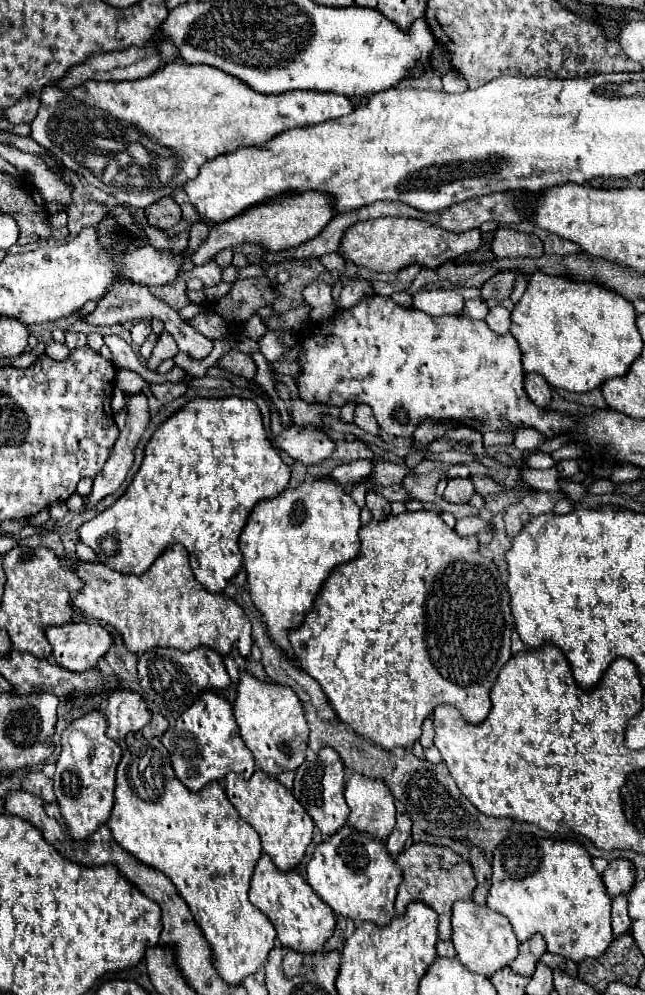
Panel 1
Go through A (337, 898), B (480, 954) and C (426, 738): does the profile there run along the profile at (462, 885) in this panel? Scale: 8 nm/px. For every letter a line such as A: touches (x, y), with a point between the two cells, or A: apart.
A: touches (398, 886)
B: touches (451, 914)
C: apart

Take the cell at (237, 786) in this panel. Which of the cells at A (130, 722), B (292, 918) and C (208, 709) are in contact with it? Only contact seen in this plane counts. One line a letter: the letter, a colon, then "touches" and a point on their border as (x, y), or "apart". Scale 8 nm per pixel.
A: apart
B: touches (275, 865)
C: touches (239, 774)

